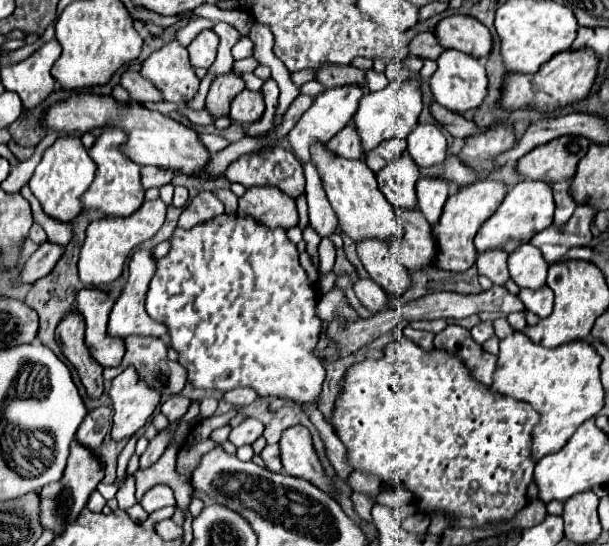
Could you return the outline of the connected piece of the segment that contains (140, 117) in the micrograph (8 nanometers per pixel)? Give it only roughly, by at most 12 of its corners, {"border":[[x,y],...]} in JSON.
{"border":[[80,93],[44,117],[52,131],[120,127],[126,155],[200,177],[192,127],[142,105]]}

